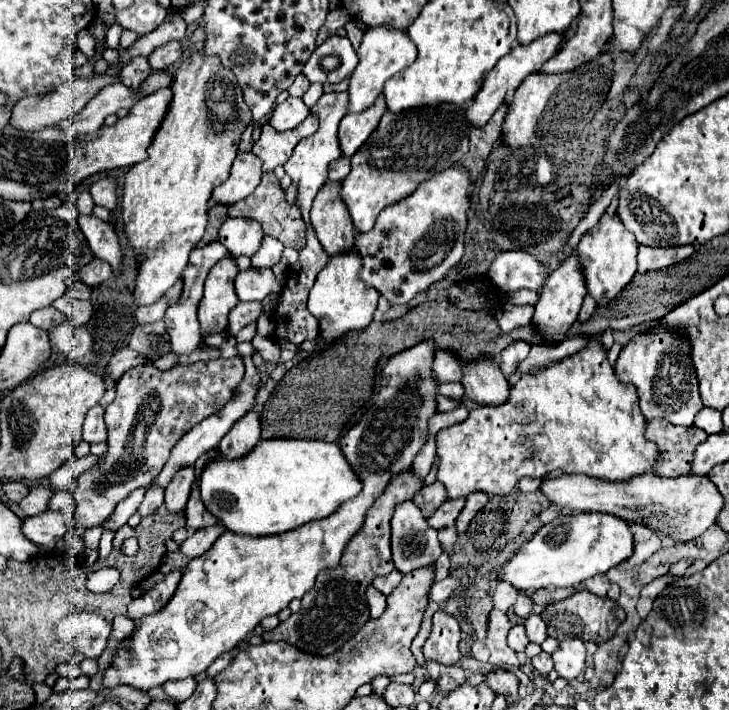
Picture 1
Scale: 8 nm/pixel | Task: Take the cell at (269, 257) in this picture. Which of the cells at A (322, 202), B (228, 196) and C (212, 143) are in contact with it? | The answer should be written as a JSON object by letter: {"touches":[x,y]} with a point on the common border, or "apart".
{"A":"apart","B":"apart","C":"apart"}

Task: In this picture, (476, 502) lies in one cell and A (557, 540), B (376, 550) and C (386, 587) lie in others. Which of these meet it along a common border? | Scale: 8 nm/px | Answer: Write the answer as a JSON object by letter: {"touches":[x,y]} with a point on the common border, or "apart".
{"A":"apart","B":"apart","C":"apart"}

